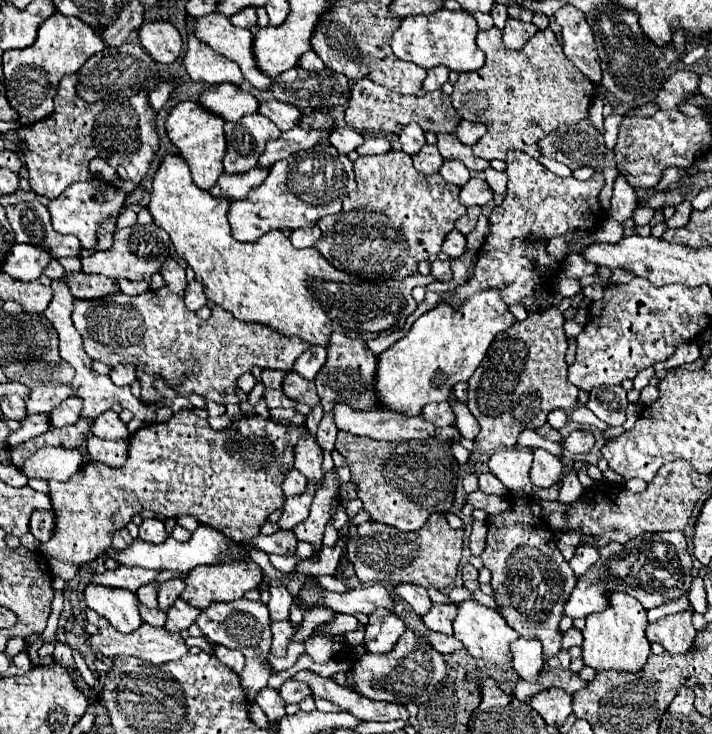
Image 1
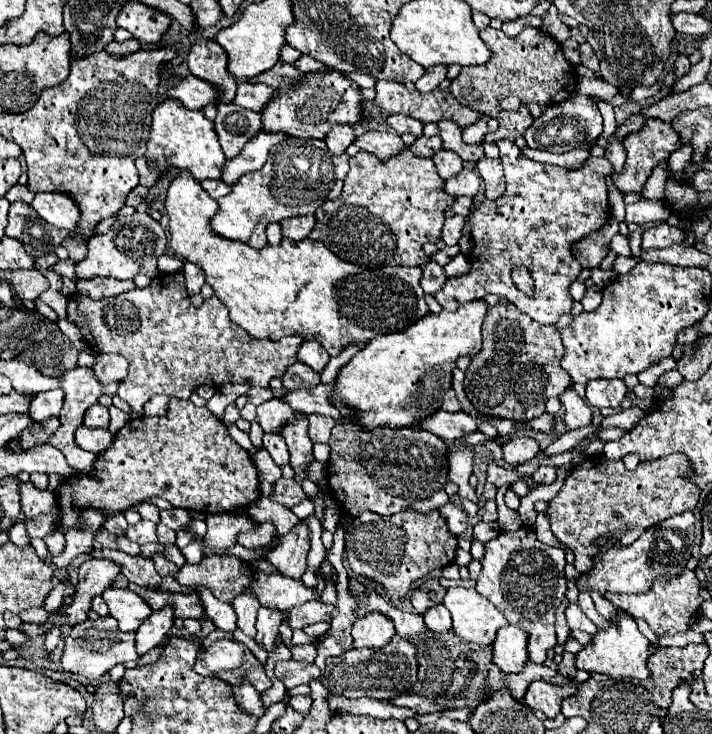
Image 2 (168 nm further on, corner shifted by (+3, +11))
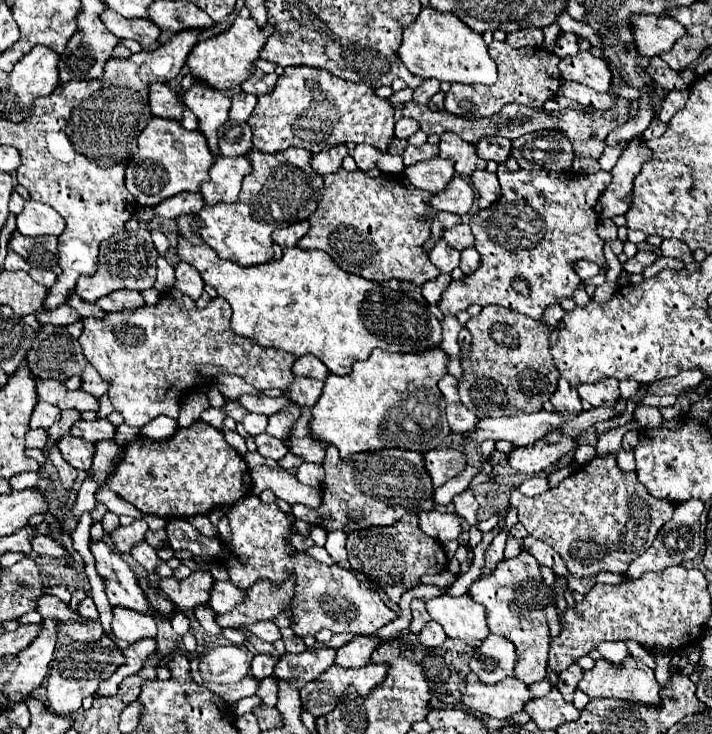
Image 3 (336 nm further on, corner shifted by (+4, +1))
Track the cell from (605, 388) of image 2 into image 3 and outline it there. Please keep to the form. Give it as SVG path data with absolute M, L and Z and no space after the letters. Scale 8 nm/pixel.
M607 378L603 382L595 382L593 386L577 388L581 400L587 400L591 406L615 406L619 402L619 382L615 378Z

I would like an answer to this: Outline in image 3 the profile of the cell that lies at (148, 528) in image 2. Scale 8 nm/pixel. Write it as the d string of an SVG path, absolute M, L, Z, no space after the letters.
M135 520L133 524L129 526L119 526L111 532L111 540L115 544L115 548L121 552L121 554L129 554L139 542L145 540L145 532L147 532L147 524L145 520Z

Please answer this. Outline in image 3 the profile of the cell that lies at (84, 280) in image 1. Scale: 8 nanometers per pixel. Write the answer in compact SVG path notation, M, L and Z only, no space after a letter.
M117 290L113 294L99 298L95 304L105 312L121 312L121 310L127 310L127 308L143 306L145 302L143 302L141 292L137 292L137 290Z

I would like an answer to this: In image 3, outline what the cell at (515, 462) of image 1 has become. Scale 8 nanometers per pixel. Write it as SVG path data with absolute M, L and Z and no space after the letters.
M547 434L541 440L535 442L535 446L525 446L517 448L509 456L509 466L515 468L521 474L537 474L541 470L547 470L551 464L555 464L561 456L565 456L569 450L577 448L579 444L573 442L567 436L561 434Z

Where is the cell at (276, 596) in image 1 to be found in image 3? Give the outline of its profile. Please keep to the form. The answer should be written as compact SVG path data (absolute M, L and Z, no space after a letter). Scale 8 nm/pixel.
M257 654L251 662L251 674L259 680L273 676L273 668L275 668L277 662L279 662L279 658L275 658L271 654Z

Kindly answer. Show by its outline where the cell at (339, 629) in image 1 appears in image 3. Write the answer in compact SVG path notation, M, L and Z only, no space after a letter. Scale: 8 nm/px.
M271 620L271 622L255 622L255 624L251 624L251 626L247 626L255 636L259 636L261 640L265 640L265 642L277 642L277 640L281 640L281 630L279 630L279 626Z

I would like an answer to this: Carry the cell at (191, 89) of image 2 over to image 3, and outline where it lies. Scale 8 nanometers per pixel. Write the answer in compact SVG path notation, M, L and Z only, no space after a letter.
M151 84L151 110L153 116L161 118L175 118L181 120L185 112L185 104L181 100L181 94L167 84Z

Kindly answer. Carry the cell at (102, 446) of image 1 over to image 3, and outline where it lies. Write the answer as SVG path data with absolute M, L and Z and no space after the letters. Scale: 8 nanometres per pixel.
M67 436L59 440L59 450L63 454L63 458L77 470L89 470L91 468L91 460L95 454L95 446L93 442L87 442L83 438L75 438L75 436Z

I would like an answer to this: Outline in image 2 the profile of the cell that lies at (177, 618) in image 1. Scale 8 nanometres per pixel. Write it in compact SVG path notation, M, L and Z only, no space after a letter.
M164 608L162 612L152 612L150 618L144 620L144 624L136 632L136 652L144 656L148 650L160 646L172 626L172 620L174 620L172 608Z

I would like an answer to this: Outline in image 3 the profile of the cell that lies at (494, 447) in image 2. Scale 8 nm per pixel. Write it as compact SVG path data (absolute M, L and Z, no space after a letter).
M609 454L607 458L593 458L591 462L575 470L575 474L561 480L559 486L535 498L527 498L519 490L513 490L511 504L519 508L519 522L527 528L527 532L557 550L559 556L565 560L571 576L579 578L597 576L599 572L625 572L627 562L631 562L631 558L639 558L651 546L659 528L663 528L663 524L669 522L675 512L673 500L651 496L647 488L639 484L635 472L621 472L615 464L615 454Z

